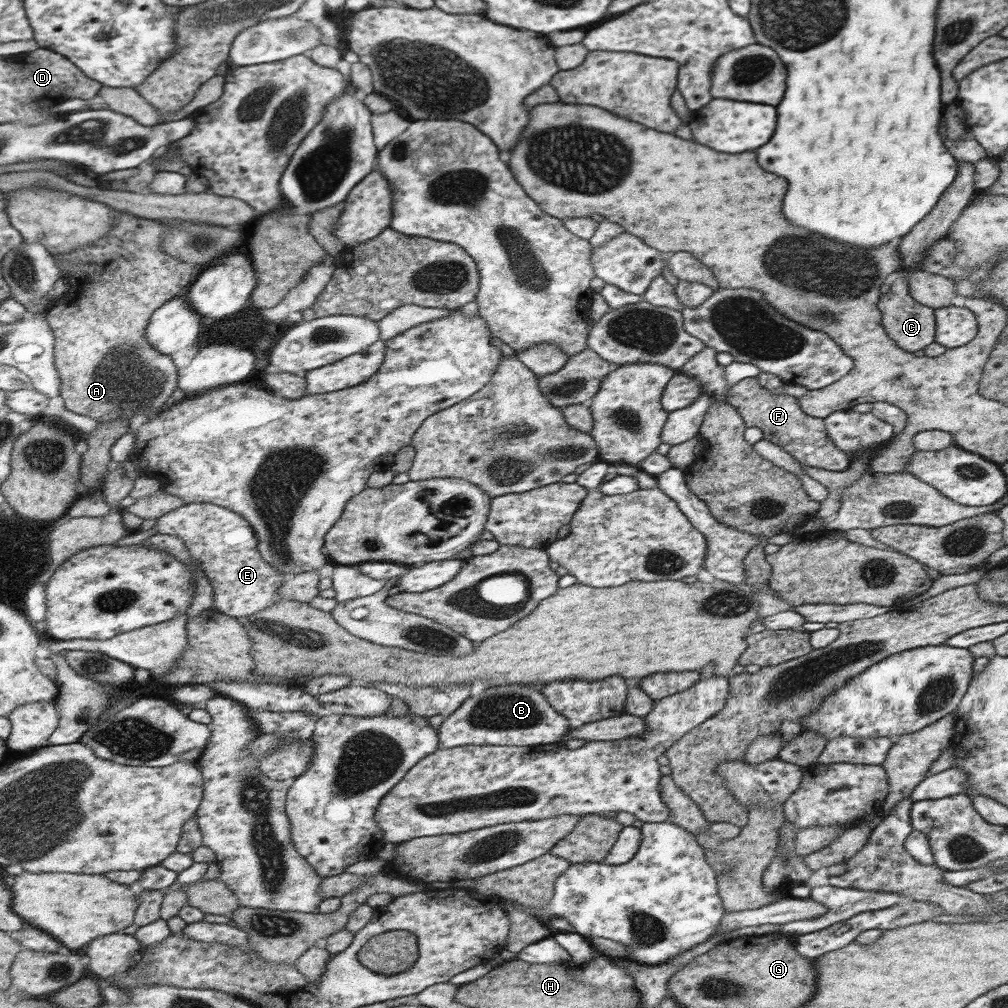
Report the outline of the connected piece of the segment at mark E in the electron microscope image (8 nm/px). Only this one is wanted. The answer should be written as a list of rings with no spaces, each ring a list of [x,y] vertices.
[[[211,503],[185,504],[158,518],[154,528],[159,534],[173,534],[186,542],[214,588],[213,609],[244,621],[284,600],[280,588],[292,576],[275,570],[262,557],[258,535],[242,514]]]

